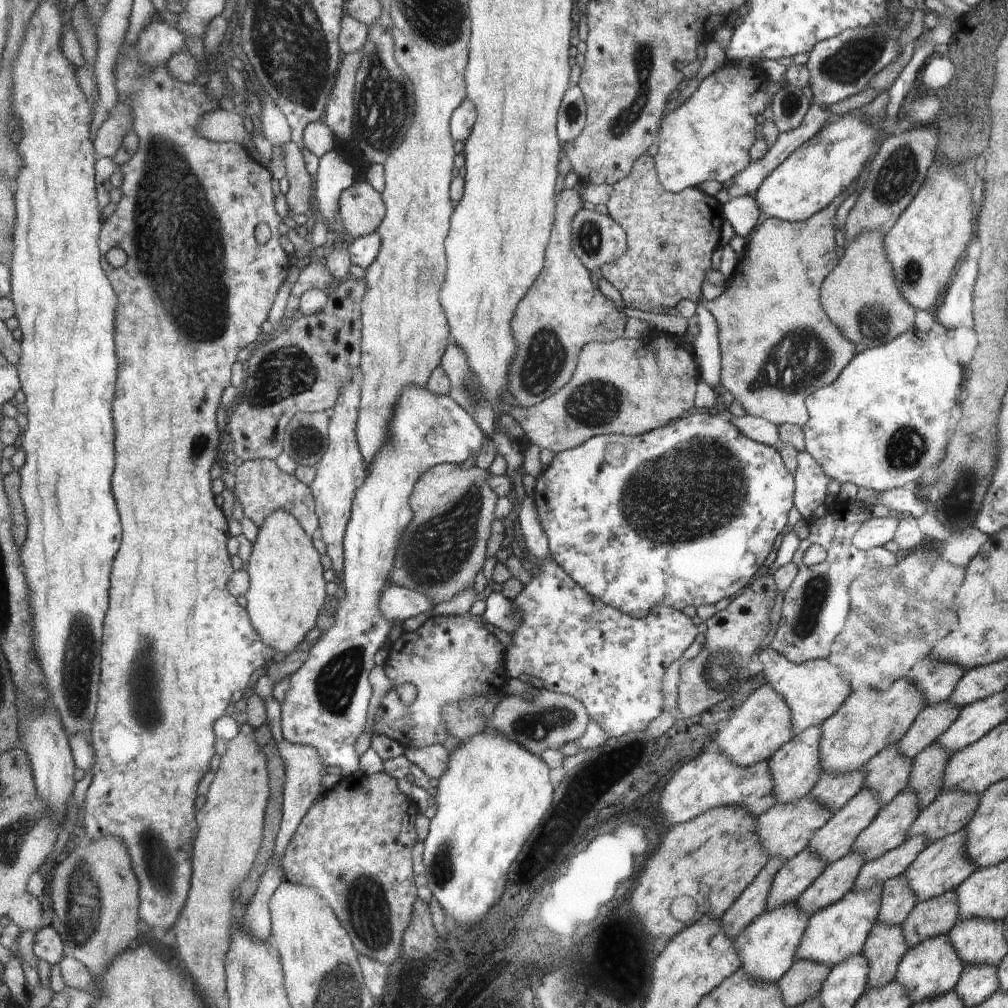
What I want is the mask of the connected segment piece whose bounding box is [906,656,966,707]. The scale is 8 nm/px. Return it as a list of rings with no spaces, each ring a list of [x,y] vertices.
[[[924,656],[920,662],[912,666],[906,680],[914,682],[922,690],[926,707],[947,701],[955,693],[955,687],[959,685],[960,678],[964,677],[965,672],[954,662],[944,662],[934,656]]]

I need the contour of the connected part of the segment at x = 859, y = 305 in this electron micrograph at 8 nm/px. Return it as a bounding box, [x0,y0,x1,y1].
[820,230,915,349]

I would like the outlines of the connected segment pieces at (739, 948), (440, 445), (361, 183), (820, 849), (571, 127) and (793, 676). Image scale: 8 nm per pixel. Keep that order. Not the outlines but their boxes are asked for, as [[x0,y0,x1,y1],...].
[[733,902,809,984],[281,386,488,777],[338,179,386,239],[807,789,882,867],[559,85,586,144],[757,646,850,737]]

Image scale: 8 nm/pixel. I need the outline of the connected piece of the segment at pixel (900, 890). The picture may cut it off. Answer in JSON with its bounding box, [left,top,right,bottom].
[877,874,918,926]

